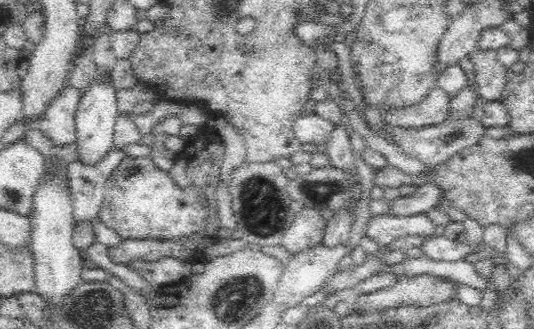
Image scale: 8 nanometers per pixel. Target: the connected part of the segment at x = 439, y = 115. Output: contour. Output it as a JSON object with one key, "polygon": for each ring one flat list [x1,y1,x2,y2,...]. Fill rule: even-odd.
{"polygon":[[435,85,420,101,387,110,385,121,399,127,418,127,443,122,451,114,449,93]]}

